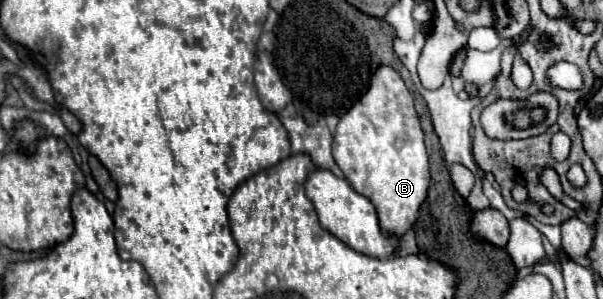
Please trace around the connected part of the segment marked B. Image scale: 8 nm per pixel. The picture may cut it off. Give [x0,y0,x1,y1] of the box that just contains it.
[332,66,430,238]

